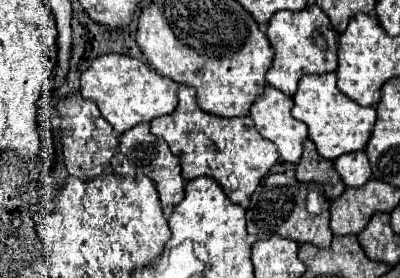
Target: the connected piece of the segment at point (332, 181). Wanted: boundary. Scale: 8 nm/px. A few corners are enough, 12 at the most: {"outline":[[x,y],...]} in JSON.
{"outline":[[313,141],[303,143],[295,177],[319,183],[327,199],[339,197],[345,183],[333,161],[317,153]]}

